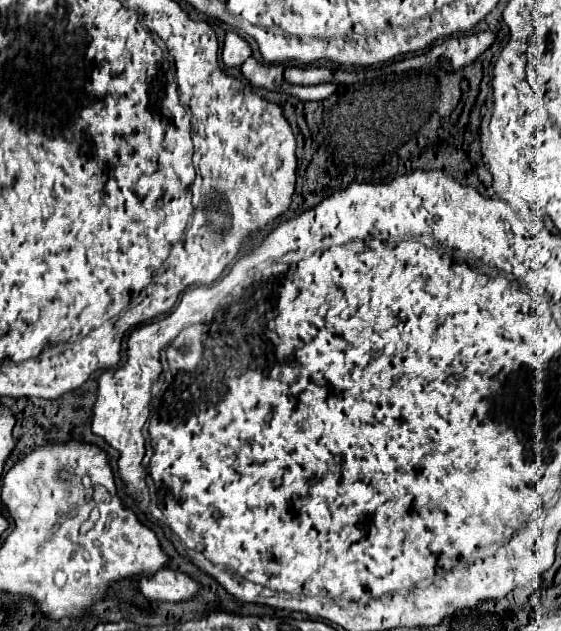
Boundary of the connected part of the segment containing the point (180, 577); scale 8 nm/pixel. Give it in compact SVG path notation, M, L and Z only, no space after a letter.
M159 569L159 573L151 577L137 579L135 589L149 601L185 601L199 593L199 583L187 577L181 571Z

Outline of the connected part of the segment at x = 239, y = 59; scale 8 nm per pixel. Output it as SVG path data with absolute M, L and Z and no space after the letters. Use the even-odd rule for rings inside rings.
M227 33L221 57L223 57L223 63L227 67L239 67L239 65L243 65L251 57L251 47L237 33Z

